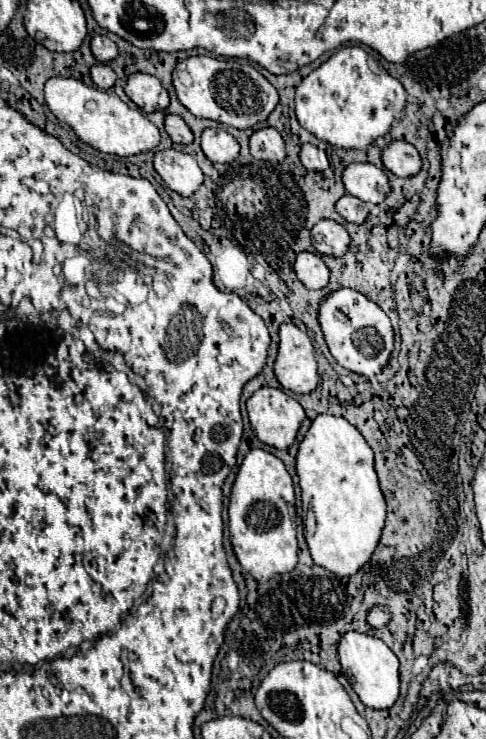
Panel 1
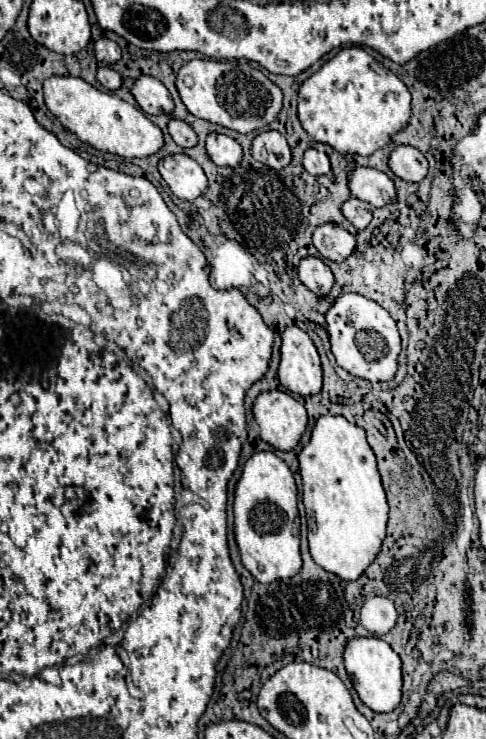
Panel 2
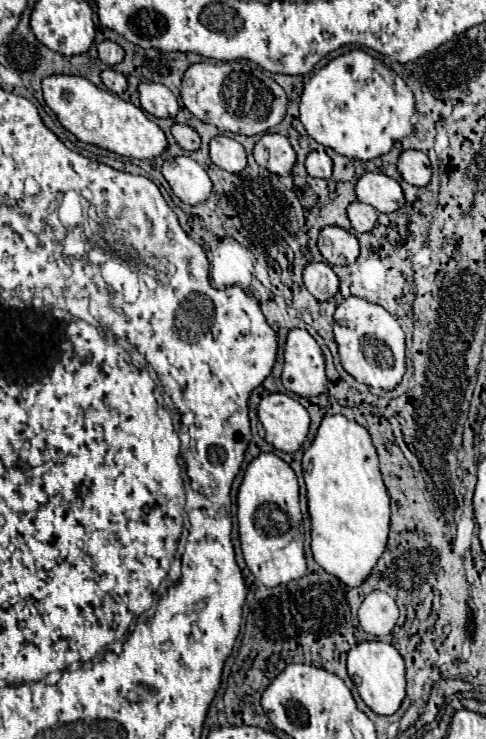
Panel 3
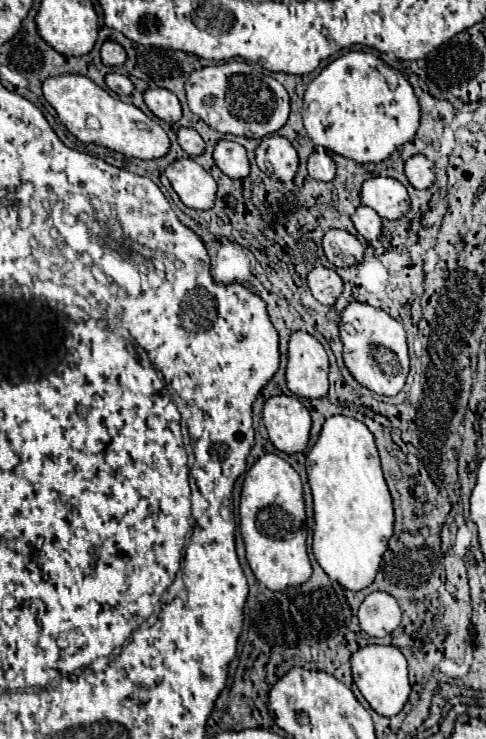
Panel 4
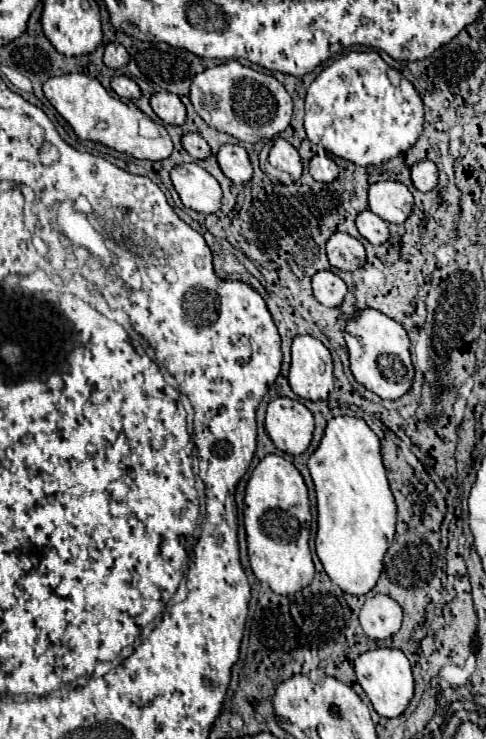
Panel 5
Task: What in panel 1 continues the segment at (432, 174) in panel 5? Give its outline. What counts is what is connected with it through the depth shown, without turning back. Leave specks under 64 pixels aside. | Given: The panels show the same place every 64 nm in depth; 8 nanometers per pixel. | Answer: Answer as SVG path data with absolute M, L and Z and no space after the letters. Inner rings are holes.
M396 140L388 148L384 148L382 162L392 174L396 174L400 178L416 176L422 170L422 158L420 158L418 150L408 142Z

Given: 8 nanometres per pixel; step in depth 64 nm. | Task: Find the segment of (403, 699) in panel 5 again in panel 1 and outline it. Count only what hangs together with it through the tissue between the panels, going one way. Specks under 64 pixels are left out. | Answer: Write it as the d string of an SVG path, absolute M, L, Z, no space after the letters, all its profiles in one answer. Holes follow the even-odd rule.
M348 632L344 634L344 640L340 640L340 664L342 672L352 684L358 698L374 708L374 710L386 710L394 706L400 694L400 672L398 672L398 658L396 654L376 636L360 634L360 632Z

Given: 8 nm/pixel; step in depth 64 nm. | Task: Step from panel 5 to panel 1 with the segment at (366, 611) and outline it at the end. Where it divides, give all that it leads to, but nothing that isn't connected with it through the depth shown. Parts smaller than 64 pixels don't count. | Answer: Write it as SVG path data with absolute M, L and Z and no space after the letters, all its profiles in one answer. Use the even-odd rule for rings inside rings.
M374 604L374 606L368 608L366 622L368 622L370 628L376 628L376 630L386 628L390 620L392 620L392 614L390 614L390 610L388 610L386 606L382 606L382 604Z

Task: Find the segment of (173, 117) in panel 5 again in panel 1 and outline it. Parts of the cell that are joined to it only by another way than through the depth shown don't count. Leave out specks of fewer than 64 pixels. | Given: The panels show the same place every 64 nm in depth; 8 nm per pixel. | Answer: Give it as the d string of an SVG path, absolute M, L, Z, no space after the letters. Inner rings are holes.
M142 72L132 74L124 90L130 96L130 100L148 114L156 110L166 110L170 104L168 92L162 88L160 80L150 74L142 74Z

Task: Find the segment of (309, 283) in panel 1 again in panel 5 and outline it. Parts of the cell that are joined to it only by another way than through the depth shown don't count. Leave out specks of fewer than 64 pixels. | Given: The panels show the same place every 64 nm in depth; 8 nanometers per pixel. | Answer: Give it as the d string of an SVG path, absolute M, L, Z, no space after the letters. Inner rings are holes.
M318 272L312 278L312 290L316 300L330 308L338 308L344 302L344 296L348 292L344 280L338 278L334 272Z

